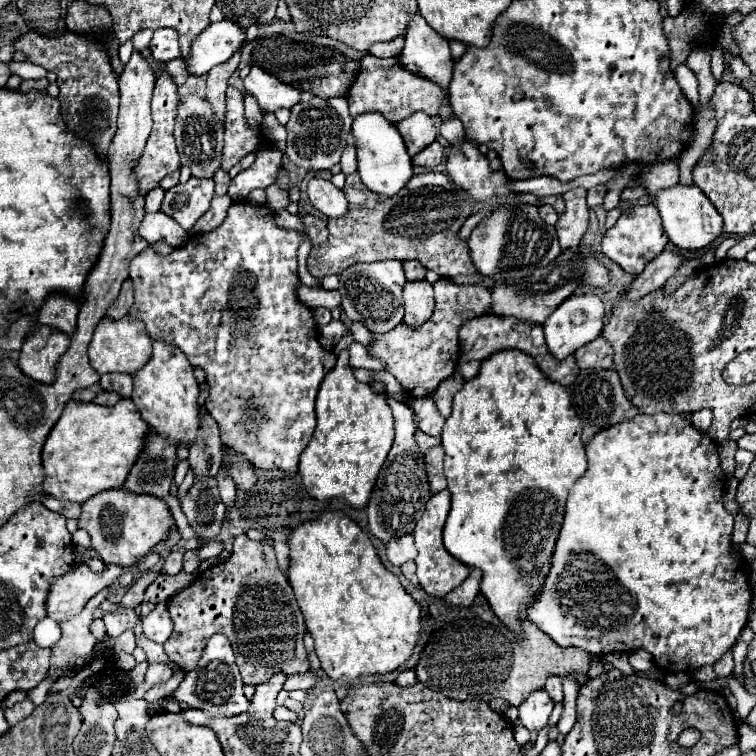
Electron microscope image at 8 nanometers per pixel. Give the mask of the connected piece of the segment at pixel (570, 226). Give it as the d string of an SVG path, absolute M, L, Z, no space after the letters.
M572 188L562 195L565 210L556 222L558 239L562 250L576 250L582 234L588 228L587 190Z

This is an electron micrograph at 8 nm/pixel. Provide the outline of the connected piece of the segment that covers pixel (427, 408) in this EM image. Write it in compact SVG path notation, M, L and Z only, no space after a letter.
M426 396L426 398L418 398L418 400L410 400L410 402L422 402L422 408L418 412L418 428L428 436L440 436L446 420L430 406L432 398Z

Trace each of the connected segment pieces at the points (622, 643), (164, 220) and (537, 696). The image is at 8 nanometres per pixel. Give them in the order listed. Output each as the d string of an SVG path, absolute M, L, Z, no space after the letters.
M638 414L632 420L624 420L620 424L614 424L612 428L604 428L604 432L598 432L592 436L592 440L586 444L586 456L588 456L588 470L586 474L572 484L566 500L566 512L564 522L560 528L560 536L556 540L556 552L552 554L550 572L540 586L540 592L532 598L532 604L526 606L526 616L542 628L556 644L560 646L574 646L590 652L592 656L606 656L612 652L632 652L638 648L644 648L652 654L654 662L666 670L666 672L694 672L700 666L716 664L726 652L732 650L736 644L736 638L746 626L748 608L752 600L752 588L748 584L748 564L740 558L736 558L730 552L730 534L732 534L732 516L722 506L722 490L724 490L724 472L720 465L720 456L716 442L708 438L708 434L698 432L688 418L682 418L680 414L656 414L646 416Z
M164 212L144 214L144 220L140 224L140 236L148 244L166 242L172 248L178 248L186 242L186 230L180 228L170 216L164 216Z
M546 690L532 692L532 696L528 696L528 700L524 700L524 704L518 706L522 726L526 726L528 730L542 730L550 720L552 708L554 702L546 694Z

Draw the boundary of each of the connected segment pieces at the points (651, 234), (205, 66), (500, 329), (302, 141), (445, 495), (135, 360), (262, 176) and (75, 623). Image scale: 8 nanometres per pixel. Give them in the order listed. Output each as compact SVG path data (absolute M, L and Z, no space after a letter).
M654 204L632 206L620 214L618 222L612 228L606 230L604 240L602 240L602 252L610 260L614 260L618 266L622 266L626 272L630 272L632 276L638 276L642 274L644 266L664 250L666 242L668 242L668 236L662 228L656 206Z
M220 20L210 24L194 42L190 58L186 60L188 72L194 76L206 74L216 64L222 64L232 58L234 52L246 42L246 28L232 24L232 20Z
M480 314L474 316L470 320L466 320L460 330L460 362L468 362L468 360L484 360L488 358L492 352L504 350L504 348L518 348L530 356L540 356L544 352L548 352L546 348L546 340L544 340L544 332L540 324L528 324L514 316L498 316L498 314Z
M318 98L298 102L292 108L290 120L286 124L288 142L286 142L286 156L300 168L306 170L328 170L340 162L344 146L348 144L352 118L348 114L346 98Z
M440 490L438 494L434 494L428 502L426 502L426 510L420 518L420 522L416 524L412 536L414 536L414 544L418 550L416 556L416 574L418 574L418 582L422 586L422 590L426 594L432 594L436 598L444 598L448 592L452 592L464 578L468 578L470 574L470 566L462 564L460 560L456 560L442 544L442 528L448 517L450 510L450 492L449 490Z
M129 315L120 318L120 320L108 320L108 316L104 316L100 320L100 324L96 326L90 346L88 346L90 364L98 374L108 374L108 372L132 374L140 366L146 364L150 354L152 354L152 340L146 334L144 322Z
M276 146L260 150L254 164L232 179L227 194L232 200L246 200L252 190L274 184L280 166L282 166L282 152Z
M108 590L98 592L94 598L88 600L84 610L74 616L72 620L59 623L61 628L61 638L52 646L52 662L50 662L50 672L60 670L72 662L74 656L88 656L96 644L90 624L94 620L94 610L100 606L100 602L108 596Z

